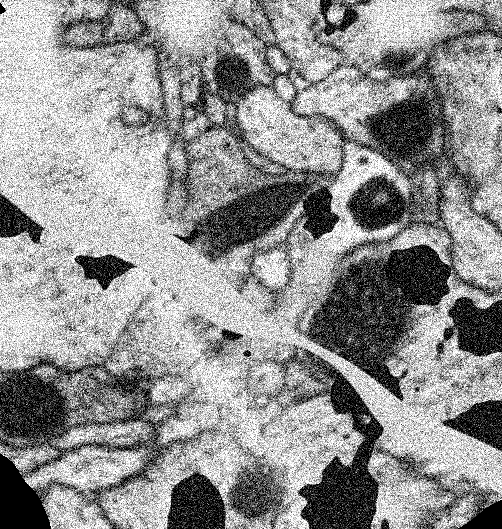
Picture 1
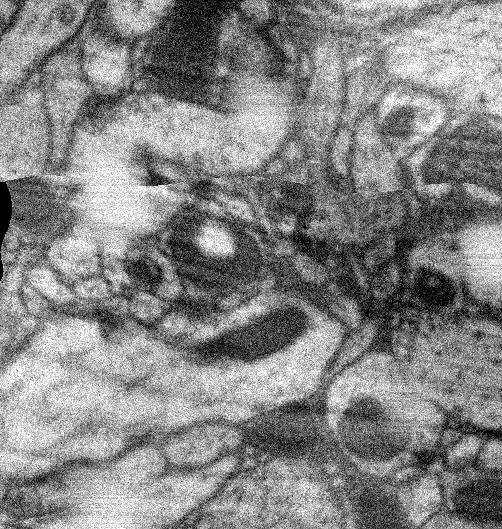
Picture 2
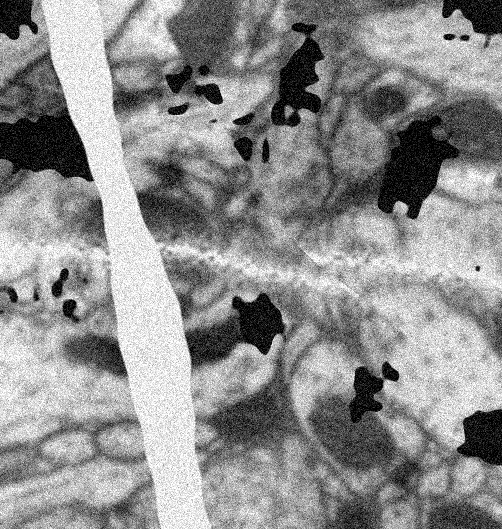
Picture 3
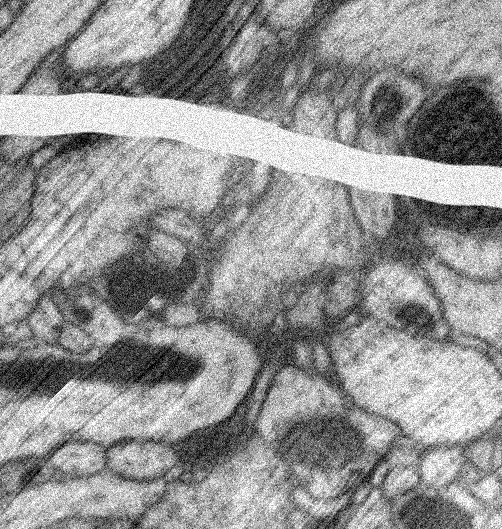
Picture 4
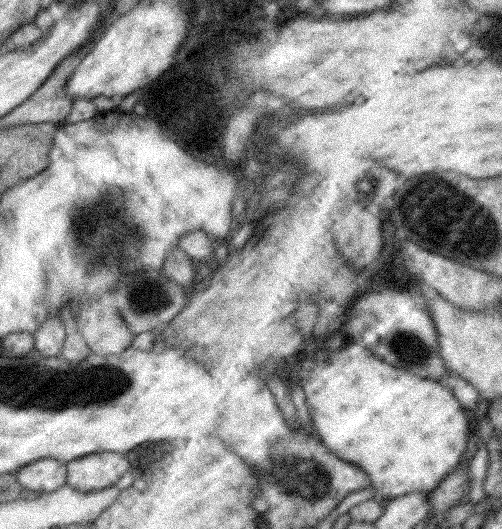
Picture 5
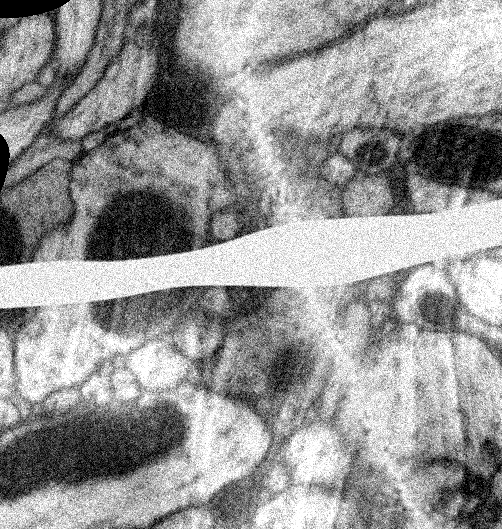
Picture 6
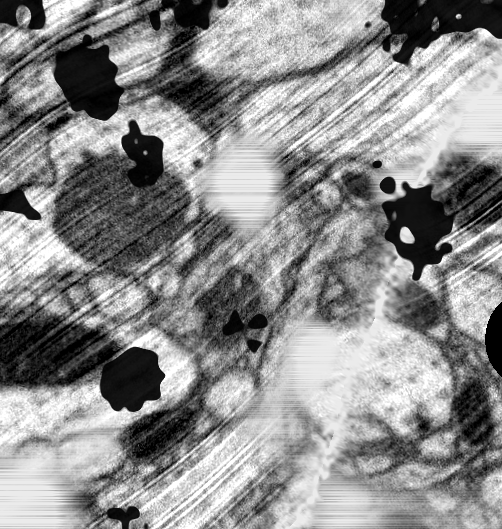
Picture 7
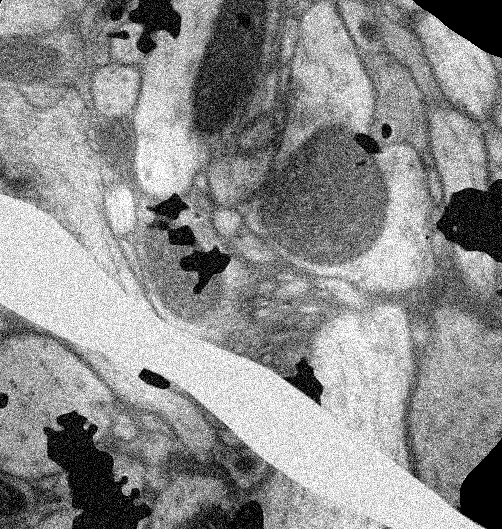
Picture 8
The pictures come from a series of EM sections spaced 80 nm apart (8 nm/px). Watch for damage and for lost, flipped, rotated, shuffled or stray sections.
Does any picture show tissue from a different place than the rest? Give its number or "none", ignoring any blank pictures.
1

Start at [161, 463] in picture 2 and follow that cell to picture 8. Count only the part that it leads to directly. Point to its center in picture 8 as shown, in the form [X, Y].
[130, 46]

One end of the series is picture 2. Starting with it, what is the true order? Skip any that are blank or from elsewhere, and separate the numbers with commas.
2, 3, 4, 5, 6, 7, 8

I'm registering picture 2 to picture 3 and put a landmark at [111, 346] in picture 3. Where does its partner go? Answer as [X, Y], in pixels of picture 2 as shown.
[192, 341]

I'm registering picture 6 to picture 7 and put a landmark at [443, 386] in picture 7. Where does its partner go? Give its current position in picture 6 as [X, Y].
[495, 392]

